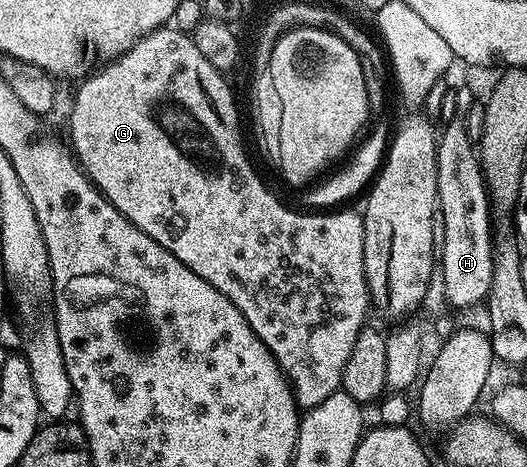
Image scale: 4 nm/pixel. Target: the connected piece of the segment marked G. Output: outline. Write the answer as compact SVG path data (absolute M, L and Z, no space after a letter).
M174 26L156 28L147 36L140 37L126 52L104 63L102 67L92 71L88 76L91 77L76 90L75 101L71 104L69 144L79 167L86 172L92 184L137 230L153 238L153 242L165 246L165 250L169 250L173 258L189 266L193 274L205 278L209 286L225 294L225 298L229 298L229 302L237 306L237 310L243 315L245 322L253 330L253 334L257 334L257 338L269 349L271 356L279 364L279 369L286 377L295 395L296 405L300 409L315 408L318 404L325 402L334 392L340 391L345 362L349 362L353 346L365 327L363 319L367 316L367 307L370 309L373 304L365 278L365 262L363 261L365 234L363 233L362 215L358 211L327 210L322 213L324 216L306 216L303 212L294 212L293 209L286 208L263 185L263 180L255 173L255 168L251 165L246 150L243 149L243 140L239 137L239 112L235 109L235 96L231 93L230 86L227 85L228 77L218 72L209 62L209 58L205 58L205 54L197 50L194 39L188 33L178 32Z

